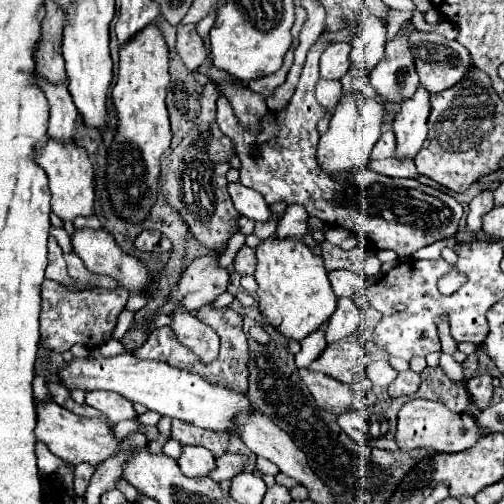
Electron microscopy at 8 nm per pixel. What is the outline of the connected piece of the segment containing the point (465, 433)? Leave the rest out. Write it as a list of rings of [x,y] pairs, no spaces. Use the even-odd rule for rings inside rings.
[[[411,400],[399,410],[399,422],[397,422],[397,444],[401,450],[411,452],[415,448],[423,448],[429,452],[461,452],[465,448],[471,448],[479,438],[483,438],[483,428],[477,426],[475,418],[457,414],[449,410],[445,404],[439,404],[437,400]]]

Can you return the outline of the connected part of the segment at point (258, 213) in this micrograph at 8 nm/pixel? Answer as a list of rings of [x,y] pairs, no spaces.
[[[229,182],[227,184],[229,194],[233,198],[235,210],[255,222],[263,222],[271,216],[267,202],[263,200],[263,196],[259,196],[259,192],[255,192],[253,188],[243,186],[241,182]]]

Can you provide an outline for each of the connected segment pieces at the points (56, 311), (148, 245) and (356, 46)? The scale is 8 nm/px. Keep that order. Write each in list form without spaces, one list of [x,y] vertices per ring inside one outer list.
[[[45,280],[41,286],[41,298],[41,344],[53,352],[63,352],[73,344],[97,348],[111,340],[121,310],[127,304],[129,292],[125,288],[91,288],[91,292],[67,292],[57,282]]]
[[[145,230],[145,232],[141,232],[135,238],[135,248],[143,250],[143,252],[153,252],[155,246],[159,244],[159,240],[161,240],[161,232],[157,232],[157,230]]]
[[[369,16],[359,24],[361,32],[353,40],[353,52],[351,52],[351,66],[363,66],[367,70],[373,70],[375,64],[383,58],[385,40],[387,40],[387,28],[381,18]]]

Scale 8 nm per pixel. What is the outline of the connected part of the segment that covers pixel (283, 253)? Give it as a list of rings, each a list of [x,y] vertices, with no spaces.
[[[271,236],[257,246],[257,270],[255,280],[259,284],[257,296],[263,316],[283,336],[291,340],[303,340],[317,330],[335,310],[337,296],[331,292],[323,258],[313,254],[311,248],[297,238]]]

